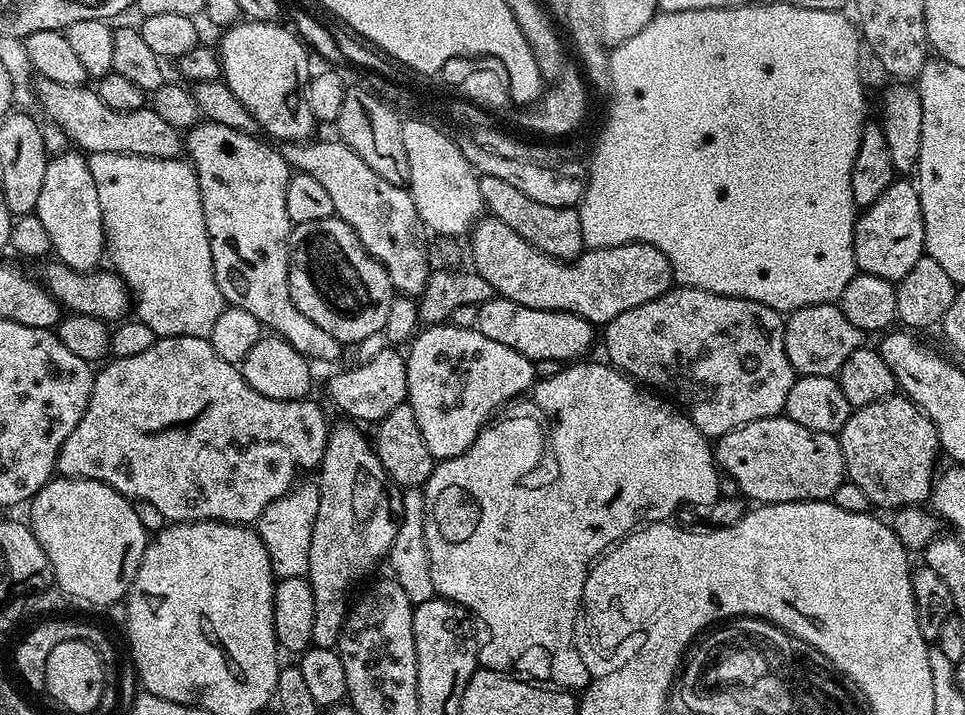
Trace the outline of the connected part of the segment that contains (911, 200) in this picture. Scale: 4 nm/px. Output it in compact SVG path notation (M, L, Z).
M897 178L884 191L882 198L863 209L856 217L854 230L854 258L861 273L874 275L891 282L899 282L910 274L914 262L925 255L924 219L920 189L908 178Z

